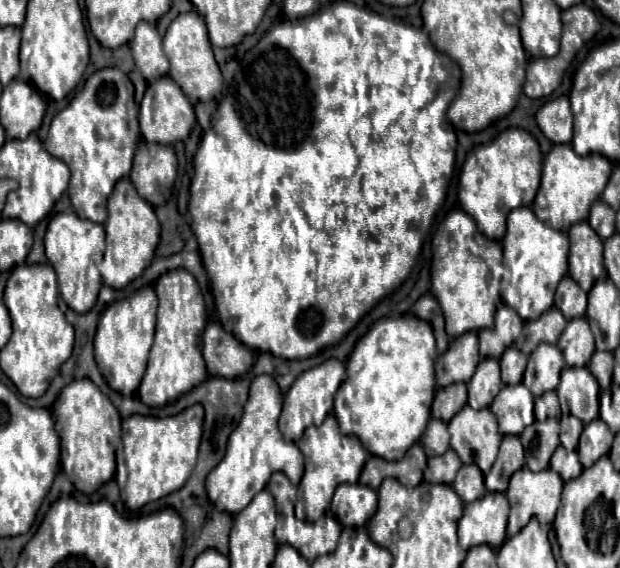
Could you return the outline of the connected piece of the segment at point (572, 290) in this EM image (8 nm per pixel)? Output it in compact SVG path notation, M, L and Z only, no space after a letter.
M565 276L557 286L555 308L559 308L567 320L579 318L585 314L587 294L569 276Z

